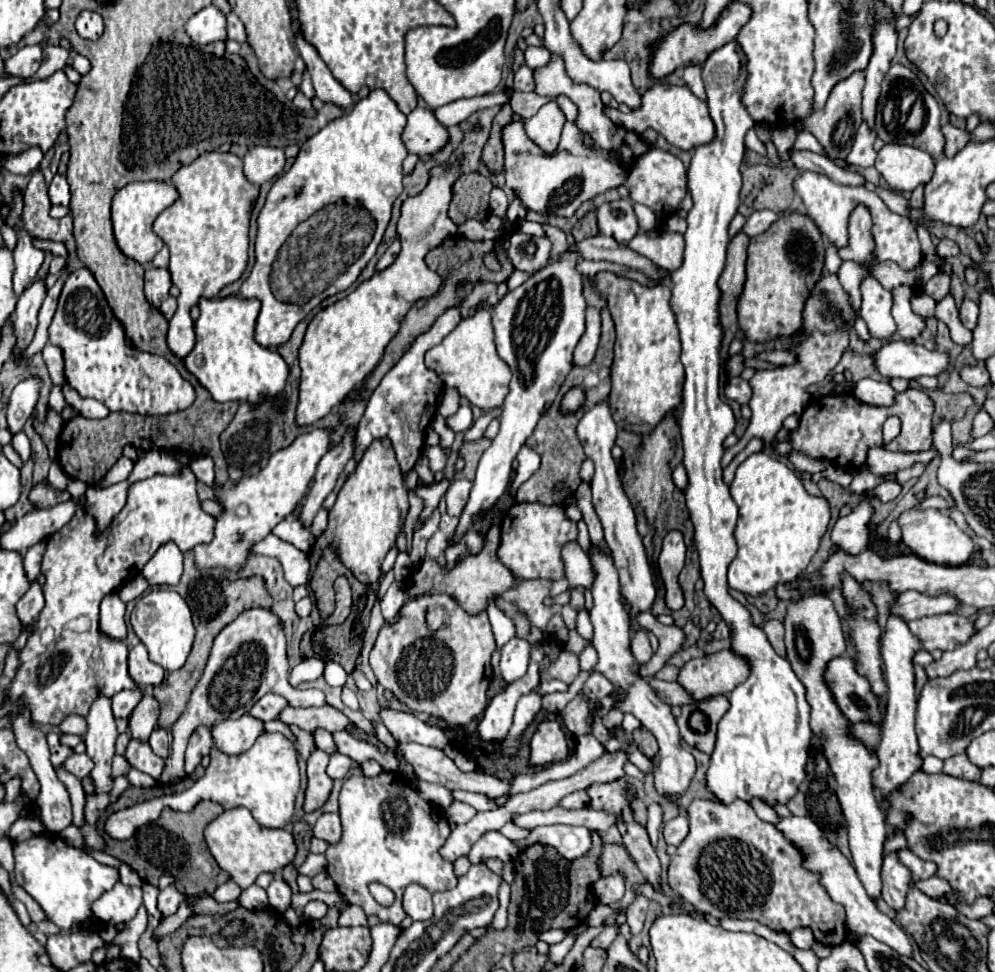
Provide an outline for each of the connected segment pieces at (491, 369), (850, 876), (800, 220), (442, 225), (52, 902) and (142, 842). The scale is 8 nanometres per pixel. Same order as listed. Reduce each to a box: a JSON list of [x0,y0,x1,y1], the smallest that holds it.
[[426,310,512,410],[774,816,912,956],[738,212,824,342],[296,164,460,426],[14,832,120,932],[104,800,222,894]]

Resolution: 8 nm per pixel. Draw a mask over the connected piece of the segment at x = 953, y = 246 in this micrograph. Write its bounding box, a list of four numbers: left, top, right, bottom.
[936,238,960,258]

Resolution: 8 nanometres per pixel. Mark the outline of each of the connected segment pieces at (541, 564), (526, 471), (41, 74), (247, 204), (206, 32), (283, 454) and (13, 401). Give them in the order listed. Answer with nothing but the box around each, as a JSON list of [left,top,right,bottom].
[[498,502,577,580],[510,446,540,496],[28,46,70,82],[154,152,258,358],[186,8,226,44],[190,428,334,568],[8,376,42,434]]

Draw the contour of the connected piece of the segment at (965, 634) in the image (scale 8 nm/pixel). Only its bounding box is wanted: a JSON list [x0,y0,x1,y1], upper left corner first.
[908,614,974,652]

